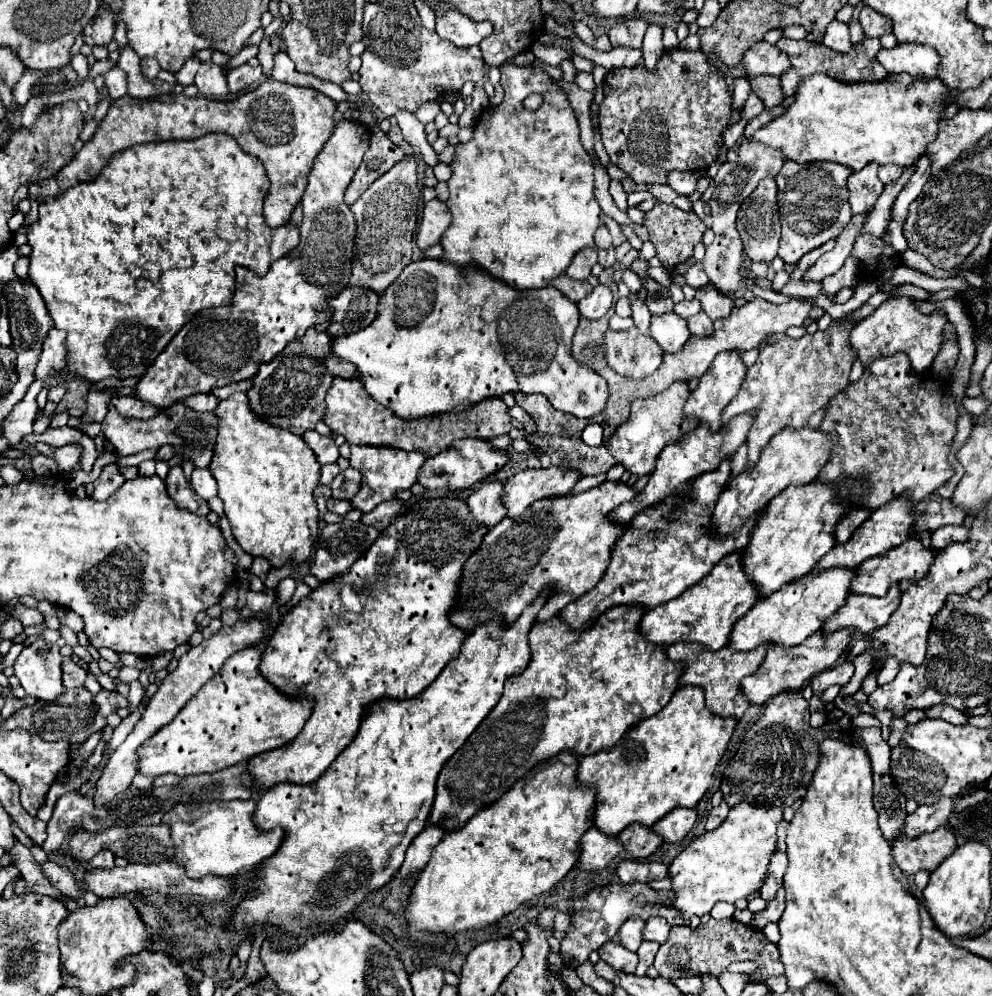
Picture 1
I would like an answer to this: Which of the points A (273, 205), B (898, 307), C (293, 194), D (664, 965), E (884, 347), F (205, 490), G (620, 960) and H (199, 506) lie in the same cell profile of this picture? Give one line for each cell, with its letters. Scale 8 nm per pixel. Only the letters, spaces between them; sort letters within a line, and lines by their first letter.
A C
B E
D
F
G
H

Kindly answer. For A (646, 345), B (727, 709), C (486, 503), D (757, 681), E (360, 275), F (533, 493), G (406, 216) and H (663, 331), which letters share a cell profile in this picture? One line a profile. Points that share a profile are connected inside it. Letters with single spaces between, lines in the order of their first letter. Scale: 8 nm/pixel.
A
B
C
D
E G
F
H

